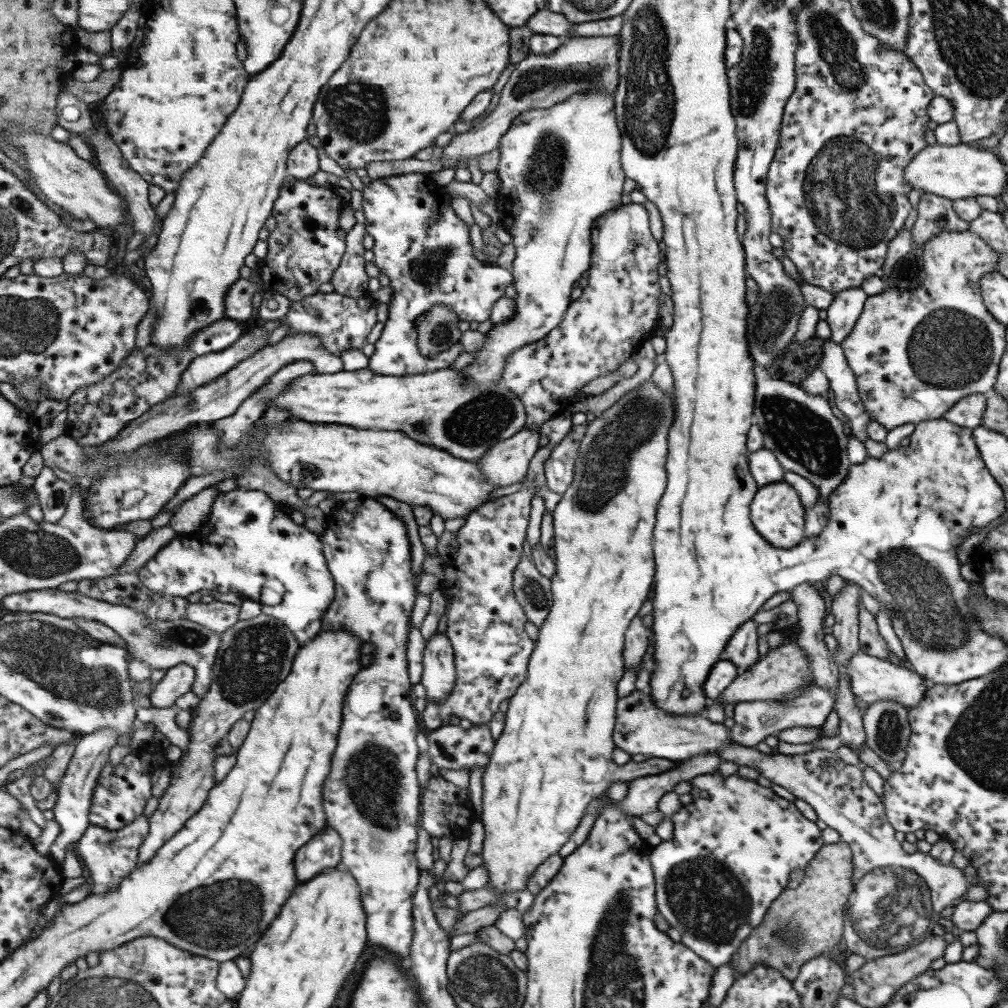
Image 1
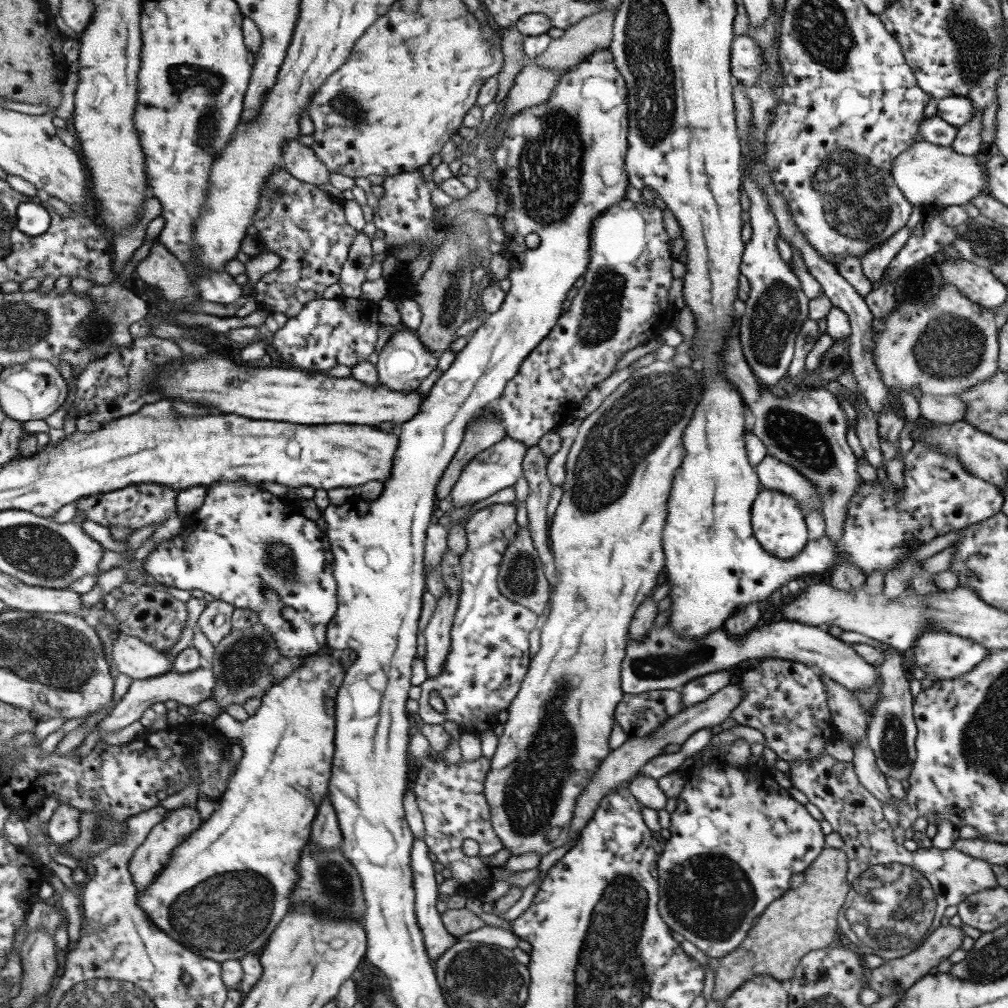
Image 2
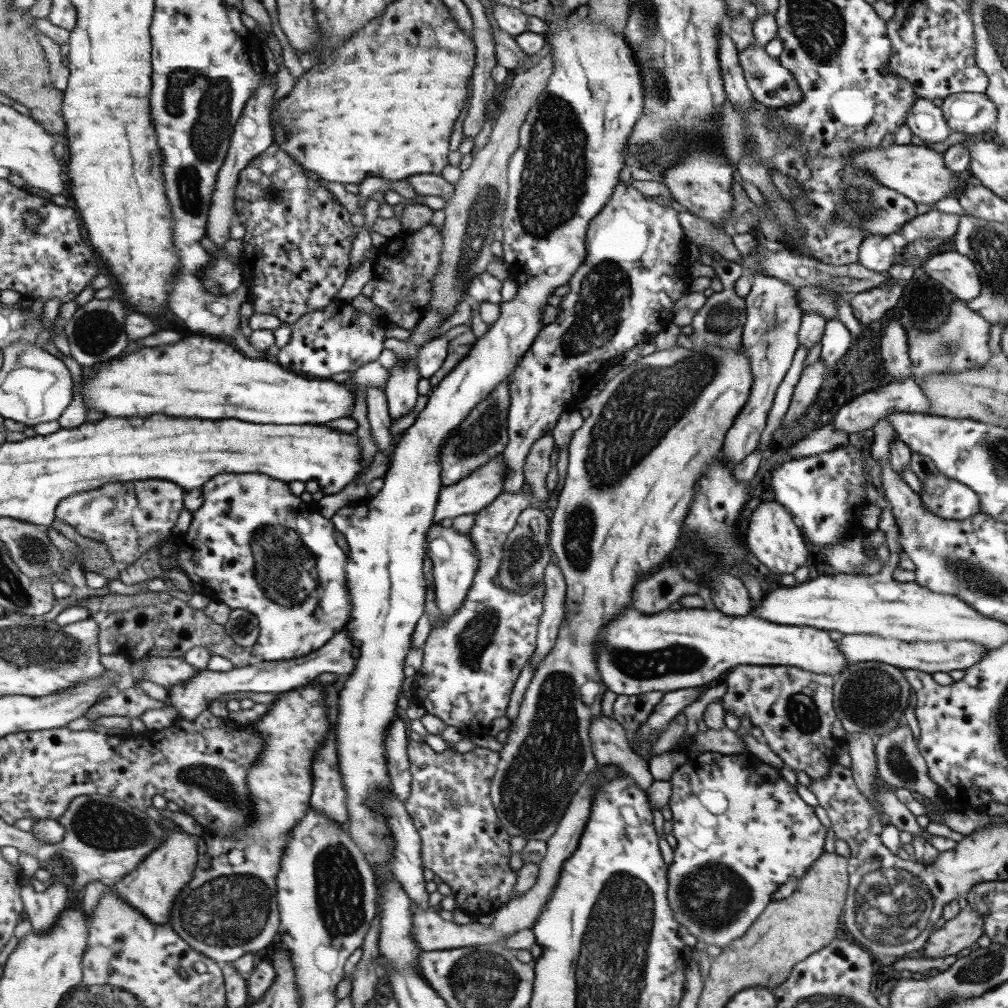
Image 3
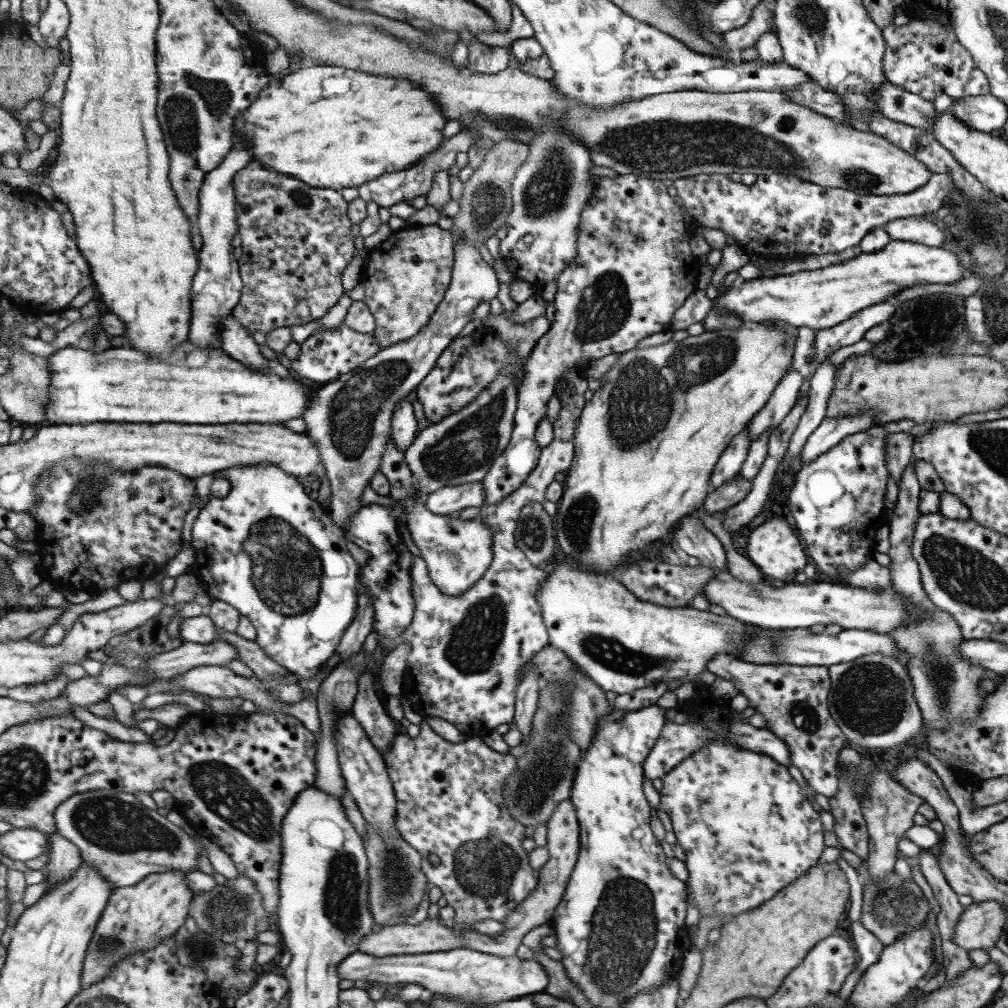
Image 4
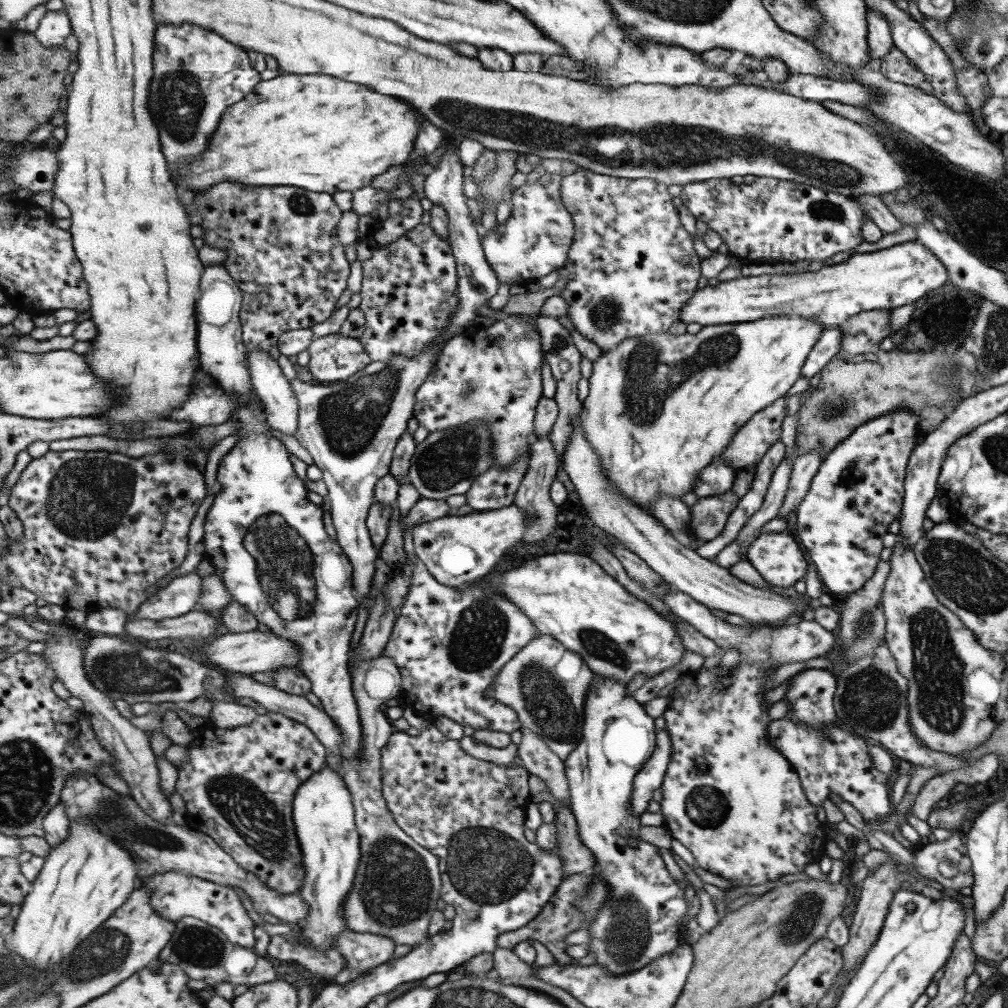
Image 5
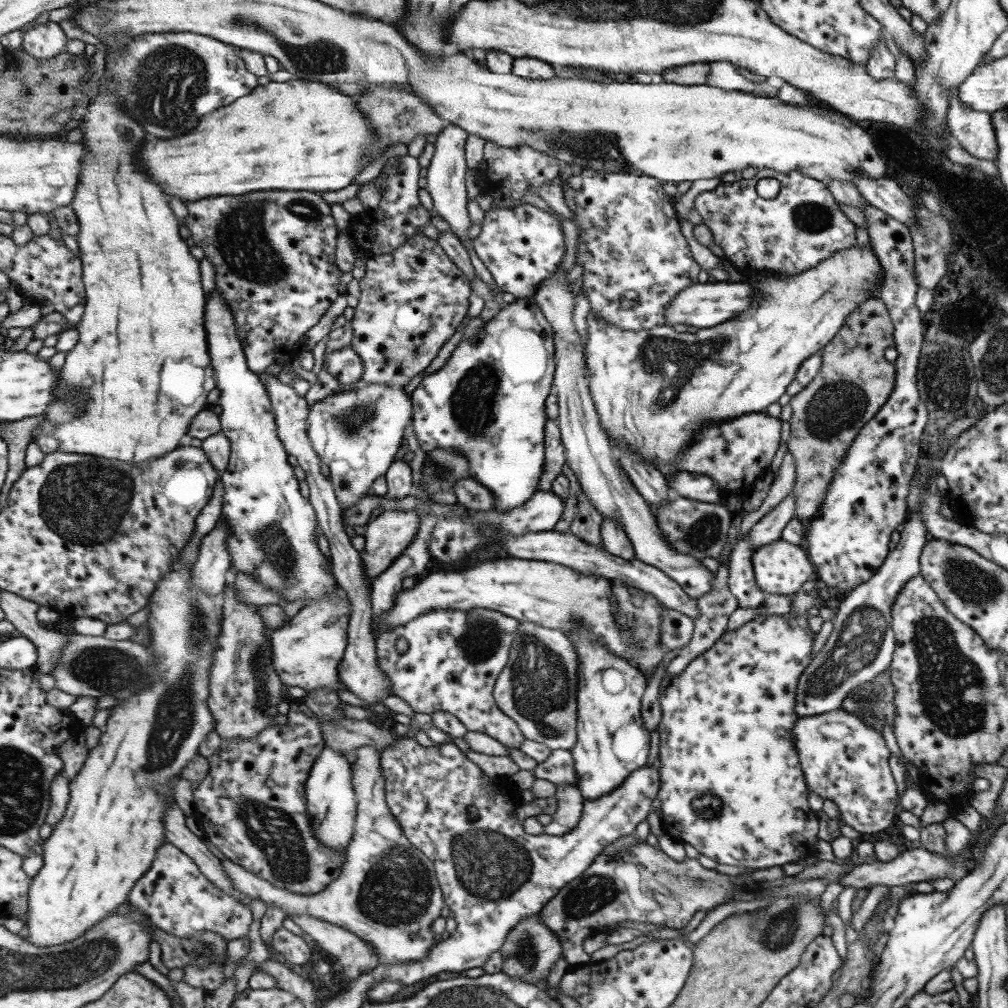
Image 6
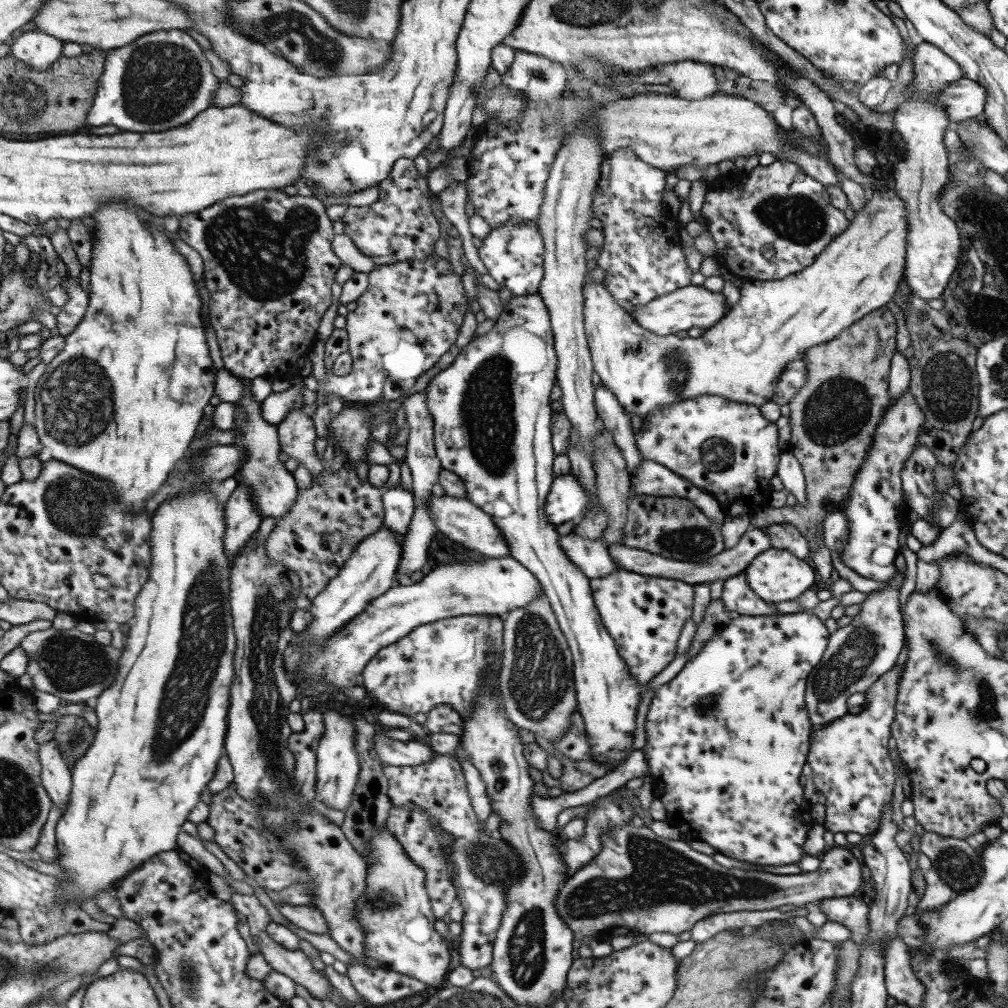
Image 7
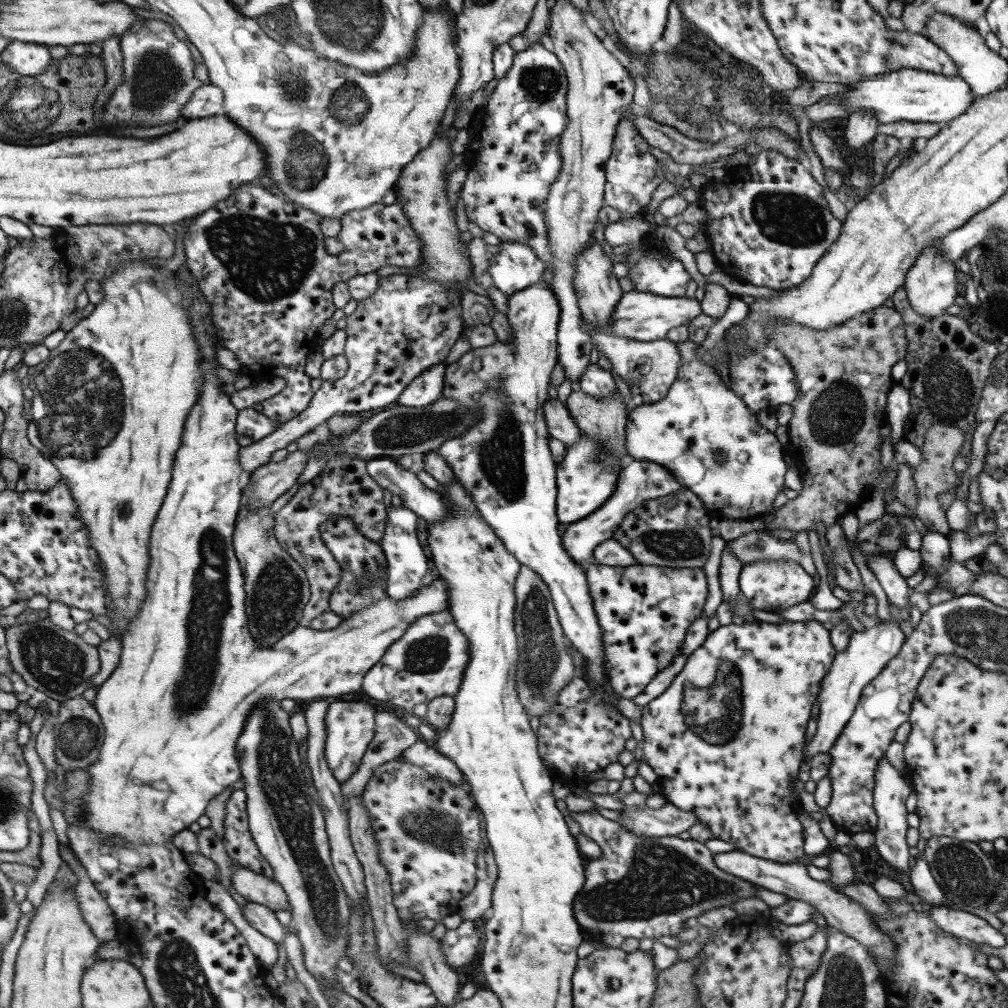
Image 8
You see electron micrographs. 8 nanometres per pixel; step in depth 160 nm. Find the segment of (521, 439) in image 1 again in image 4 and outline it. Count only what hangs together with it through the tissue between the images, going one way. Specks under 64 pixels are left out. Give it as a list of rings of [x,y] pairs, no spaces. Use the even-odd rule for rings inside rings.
[[[481,481],[461,483],[432,492],[426,497],[427,509],[431,512],[449,517],[453,512],[465,508],[477,508],[484,504],[484,492]]]

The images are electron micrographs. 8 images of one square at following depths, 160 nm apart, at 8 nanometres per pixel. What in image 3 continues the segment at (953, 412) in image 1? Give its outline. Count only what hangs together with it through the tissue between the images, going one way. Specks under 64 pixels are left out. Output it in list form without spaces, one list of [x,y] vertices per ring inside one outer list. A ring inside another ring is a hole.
[[[911,377],[905,379],[901,383],[888,383],[881,387],[876,387],[868,390],[865,393],[855,396],[847,403],[842,405],[838,411],[833,415],[832,421],[834,429],[846,432],[861,432],[872,428],[872,426],[881,419],[885,418],[887,413],[891,411],[903,411],[903,412],[926,412],[930,404],[926,399],[926,396],[922,393],[918,384],[914,383]]]

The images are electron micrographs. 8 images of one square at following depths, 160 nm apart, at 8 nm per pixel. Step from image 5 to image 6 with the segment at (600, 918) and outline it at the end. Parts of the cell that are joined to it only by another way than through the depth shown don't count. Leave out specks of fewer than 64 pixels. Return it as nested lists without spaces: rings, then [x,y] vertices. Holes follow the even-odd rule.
[[[576,624],[567,634],[577,655],[576,742],[570,749],[573,768],[577,775],[576,788],[582,800],[597,800],[631,775],[636,768],[643,767],[649,752],[650,733],[641,722],[639,700],[645,690],[646,680],[641,671],[622,658],[608,652],[592,634]]]

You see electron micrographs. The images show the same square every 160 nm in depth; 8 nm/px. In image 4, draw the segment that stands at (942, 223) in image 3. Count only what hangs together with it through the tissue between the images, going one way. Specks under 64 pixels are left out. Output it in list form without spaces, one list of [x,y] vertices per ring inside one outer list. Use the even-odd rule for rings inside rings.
[[[924,215],[890,220],[881,227],[890,240],[913,242],[929,247],[939,247],[947,240],[943,229],[924,219]]]

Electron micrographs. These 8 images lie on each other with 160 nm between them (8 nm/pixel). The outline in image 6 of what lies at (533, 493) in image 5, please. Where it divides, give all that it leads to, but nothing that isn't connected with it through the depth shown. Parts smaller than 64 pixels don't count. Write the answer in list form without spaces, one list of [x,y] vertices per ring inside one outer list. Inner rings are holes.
[[[546,420],[544,424],[544,459],[542,471],[536,490],[550,490],[551,481],[561,472],[565,464],[565,455],[560,430],[554,420]]]

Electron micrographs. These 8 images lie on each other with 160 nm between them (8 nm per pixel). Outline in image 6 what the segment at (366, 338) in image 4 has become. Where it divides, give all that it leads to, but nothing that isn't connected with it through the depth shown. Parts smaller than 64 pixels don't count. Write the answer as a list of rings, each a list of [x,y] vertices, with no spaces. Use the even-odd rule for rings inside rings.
[[[352,345],[340,348],[323,355],[323,363],[326,362],[329,373],[336,377],[345,387],[358,384],[365,375],[363,359]]]

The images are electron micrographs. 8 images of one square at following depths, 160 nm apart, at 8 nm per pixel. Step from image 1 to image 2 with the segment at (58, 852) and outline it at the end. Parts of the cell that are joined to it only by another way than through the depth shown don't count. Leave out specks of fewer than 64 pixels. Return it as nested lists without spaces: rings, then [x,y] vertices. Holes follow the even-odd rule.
[[[201,666],[197,670],[191,672],[177,672],[175,670],[145,680],[137,680],[131,683],[131,688],[127,694],[116,704],[111,716],[105,718],[99,724],[101,733],[113,733],[121,730],[133,722],[141,720],[143,711],[151,708],[157,702],[167,702],[167,700],[175,700],[178,704],[185,706],[195,706],[207,698],[213,698],[214,690],[217,684],[217,677],[214,670],[210,666]],[[65,803],[59,804],[48,821],[48,836],[57,844],[65,845],[79,838],[83,811]]]

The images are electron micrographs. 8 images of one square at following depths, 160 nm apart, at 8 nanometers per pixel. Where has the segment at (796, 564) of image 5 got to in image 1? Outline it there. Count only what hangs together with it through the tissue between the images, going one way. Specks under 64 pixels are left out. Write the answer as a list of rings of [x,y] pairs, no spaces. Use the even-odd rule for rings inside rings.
[[[785,481],[758,487],[749,505],[749,517],[755,530],[775,548],[794,547],[805,537],[805,510],[798,494]]]

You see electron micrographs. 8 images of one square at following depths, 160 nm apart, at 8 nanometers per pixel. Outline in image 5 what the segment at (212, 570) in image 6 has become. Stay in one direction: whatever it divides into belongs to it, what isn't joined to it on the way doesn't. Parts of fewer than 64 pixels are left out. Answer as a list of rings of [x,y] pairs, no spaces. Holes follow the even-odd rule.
[[[196,571],[173,578],[164,588],[157,590],[139,607],[136,615],[129,615],[129,620],[161,620],[177,618],[189,611],[198,609],[198,600],[202,595],[202,578]]]

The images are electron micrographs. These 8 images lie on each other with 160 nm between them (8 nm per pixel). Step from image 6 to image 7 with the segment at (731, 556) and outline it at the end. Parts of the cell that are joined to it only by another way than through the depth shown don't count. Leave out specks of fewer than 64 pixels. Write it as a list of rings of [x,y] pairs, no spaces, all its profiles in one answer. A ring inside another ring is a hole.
[[[743,571],[723,581],[722,591],[723,606],[735,615],[765,616],[777,615],[769,603],[761,600],[750,588]]]

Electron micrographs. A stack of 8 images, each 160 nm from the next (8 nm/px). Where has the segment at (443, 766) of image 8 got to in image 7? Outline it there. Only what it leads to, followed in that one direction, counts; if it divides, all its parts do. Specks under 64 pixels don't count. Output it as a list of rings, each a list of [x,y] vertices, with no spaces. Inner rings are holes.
[[[381,731],[375,735],[375,745],[384,764],[400,767],[429,764],[436,754],[423,738],[412,741],[393,740],[381,734]]]

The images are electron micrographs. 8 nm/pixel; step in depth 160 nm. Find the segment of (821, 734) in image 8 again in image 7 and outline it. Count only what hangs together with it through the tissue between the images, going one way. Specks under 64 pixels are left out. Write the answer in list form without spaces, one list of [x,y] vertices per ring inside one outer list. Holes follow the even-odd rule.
[[[905,566],[896,571],[885,581],[880,590],[866,594],[865,600],[860,603],[860,611],[846,626],[837,627],[835,632],[829,633],[827,644],[819,663],[811,668],[807,674],[806,687],[804,688],[804,705],[808,713],[808,722],[815,729],[827,726],[847,715],[845,700],[855,692],[865,692],[874,682],[876,677],[885,674],[895,666],[895,660],[904,644],[903,619],[899,611],[899,588],[903,584]]]

